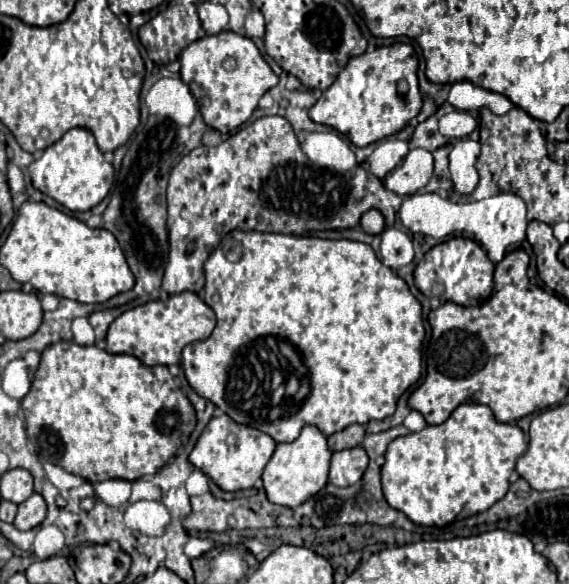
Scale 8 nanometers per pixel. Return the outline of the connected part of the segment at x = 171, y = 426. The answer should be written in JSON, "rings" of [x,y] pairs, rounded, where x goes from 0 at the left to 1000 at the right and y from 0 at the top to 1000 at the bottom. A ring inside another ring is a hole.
{"rings":[[[105,584],[74,601],[70,628],[49,676],[39,683],[39,700],[49,759],[53,752],[63,759],[67,779],[158,827],[186,820],[239,824],[253,813],[271,813],[309,779],[344,731],[344,704],[320,666],[309,663],[292,625],[260,628],[232,608],[193,608],[169,591],[144,594],[130,584]]]}

